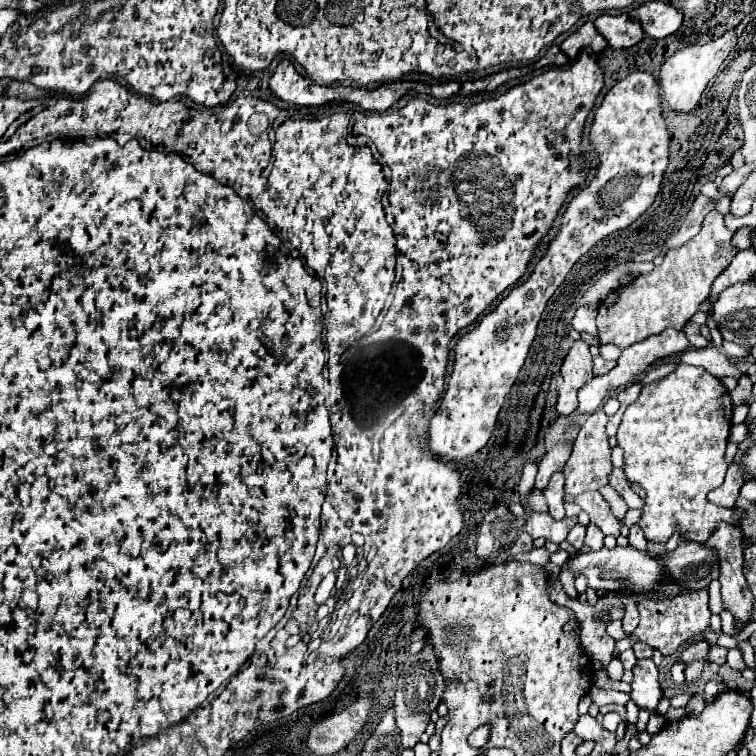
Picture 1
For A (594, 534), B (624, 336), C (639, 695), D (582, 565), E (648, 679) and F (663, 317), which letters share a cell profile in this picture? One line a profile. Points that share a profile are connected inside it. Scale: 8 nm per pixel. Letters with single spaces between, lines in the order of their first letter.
A
B F
C E
D

